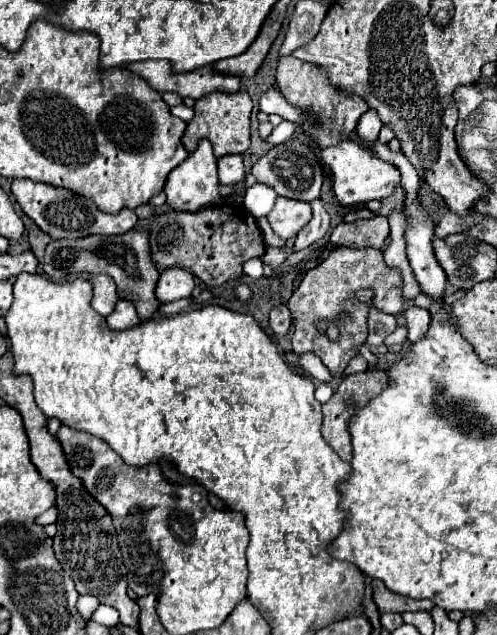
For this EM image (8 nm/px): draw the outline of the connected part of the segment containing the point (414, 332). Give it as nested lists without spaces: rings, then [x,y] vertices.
[[[411,306],[405,310],[405,326],[407,326],[408,335],[407,338],[411,342],[416,342],[419,338],[425,336],[427,328],[429,328],[429,312],[425,308],[417,308],[417,306]]]

